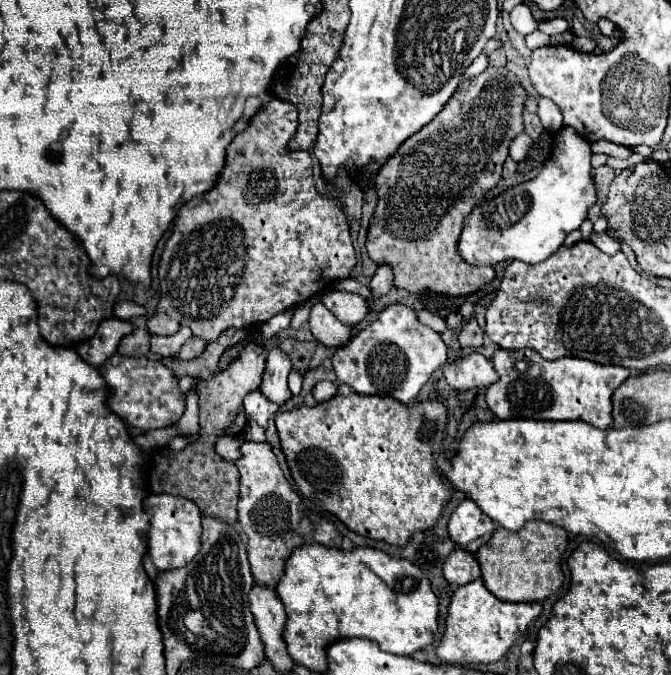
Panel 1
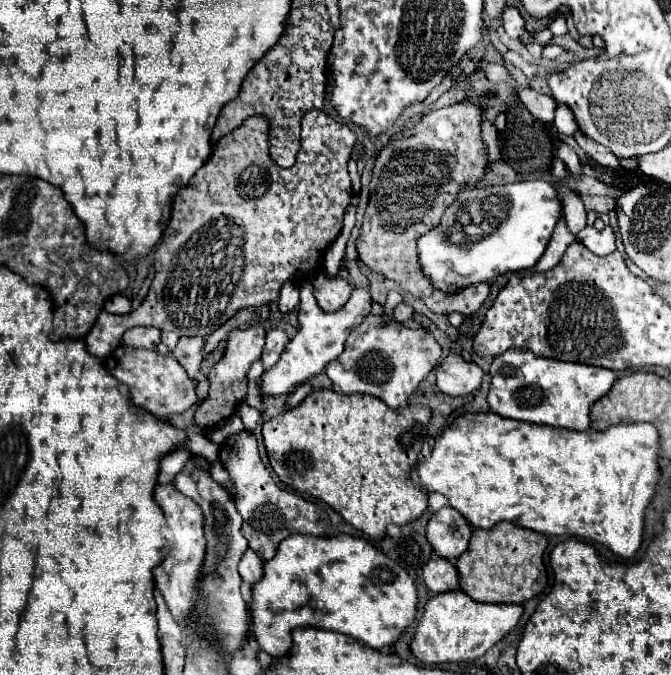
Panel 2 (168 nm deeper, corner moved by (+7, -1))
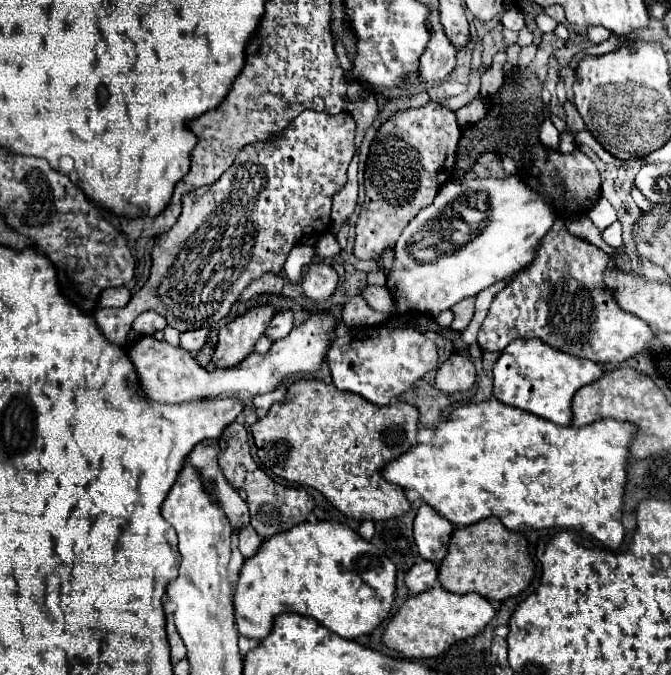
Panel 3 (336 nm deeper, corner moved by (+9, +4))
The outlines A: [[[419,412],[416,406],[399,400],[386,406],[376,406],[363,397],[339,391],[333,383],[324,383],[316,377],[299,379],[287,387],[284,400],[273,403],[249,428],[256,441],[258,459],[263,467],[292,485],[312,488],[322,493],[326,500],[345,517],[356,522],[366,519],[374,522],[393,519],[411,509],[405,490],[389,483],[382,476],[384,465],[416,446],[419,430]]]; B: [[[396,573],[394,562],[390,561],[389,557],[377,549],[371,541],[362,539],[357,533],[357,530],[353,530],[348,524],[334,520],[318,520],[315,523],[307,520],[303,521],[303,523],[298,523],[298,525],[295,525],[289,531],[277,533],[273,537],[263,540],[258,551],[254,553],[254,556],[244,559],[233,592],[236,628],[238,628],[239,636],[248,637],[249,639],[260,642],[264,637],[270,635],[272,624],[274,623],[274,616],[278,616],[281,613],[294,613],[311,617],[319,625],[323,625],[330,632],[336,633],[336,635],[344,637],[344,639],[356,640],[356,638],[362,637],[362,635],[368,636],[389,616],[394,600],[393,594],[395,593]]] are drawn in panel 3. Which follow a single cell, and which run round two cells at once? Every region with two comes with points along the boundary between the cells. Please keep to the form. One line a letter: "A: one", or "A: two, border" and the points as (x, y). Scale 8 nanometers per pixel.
A: one
B: one

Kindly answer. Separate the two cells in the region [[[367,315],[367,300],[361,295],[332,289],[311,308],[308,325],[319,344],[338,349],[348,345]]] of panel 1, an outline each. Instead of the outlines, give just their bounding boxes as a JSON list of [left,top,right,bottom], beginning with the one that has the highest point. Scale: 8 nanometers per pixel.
[[321,289,368,325],[308,302,360,349]]

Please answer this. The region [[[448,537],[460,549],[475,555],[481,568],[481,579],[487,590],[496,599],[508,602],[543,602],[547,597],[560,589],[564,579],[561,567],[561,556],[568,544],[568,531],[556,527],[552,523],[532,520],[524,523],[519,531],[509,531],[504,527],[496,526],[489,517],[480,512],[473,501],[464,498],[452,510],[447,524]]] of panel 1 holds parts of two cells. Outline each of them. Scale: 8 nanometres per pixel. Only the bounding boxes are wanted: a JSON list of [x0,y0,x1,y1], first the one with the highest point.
[[448,498,496,554],[476,520,568,602]]

